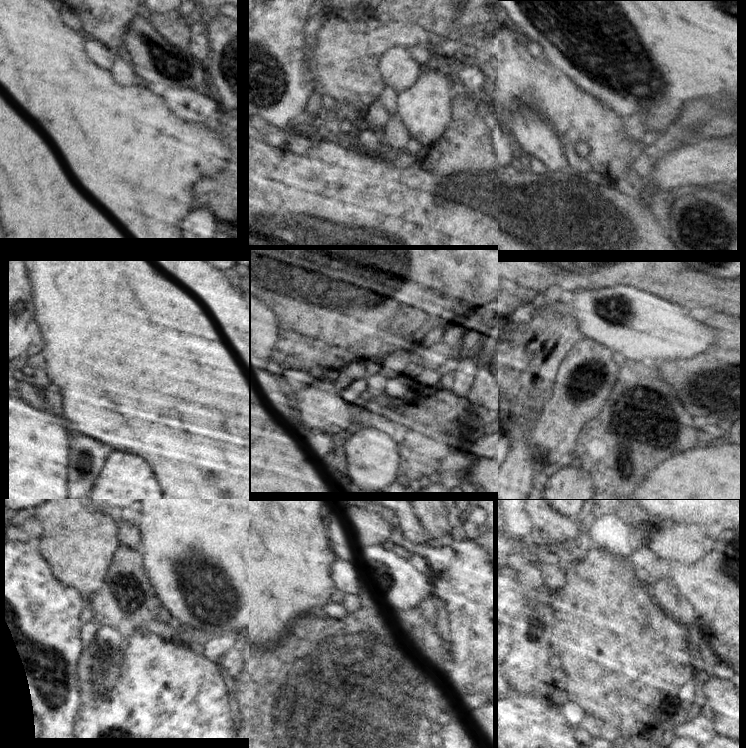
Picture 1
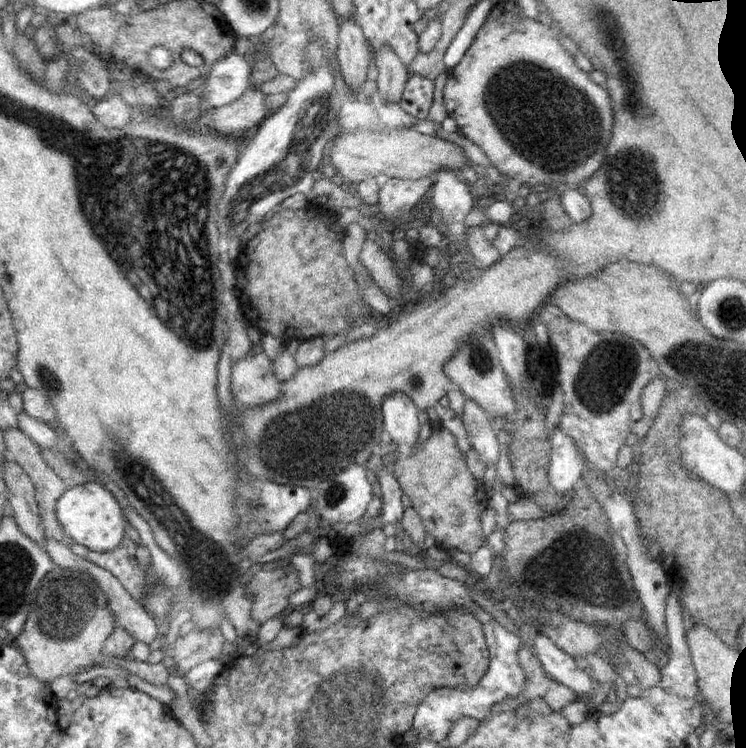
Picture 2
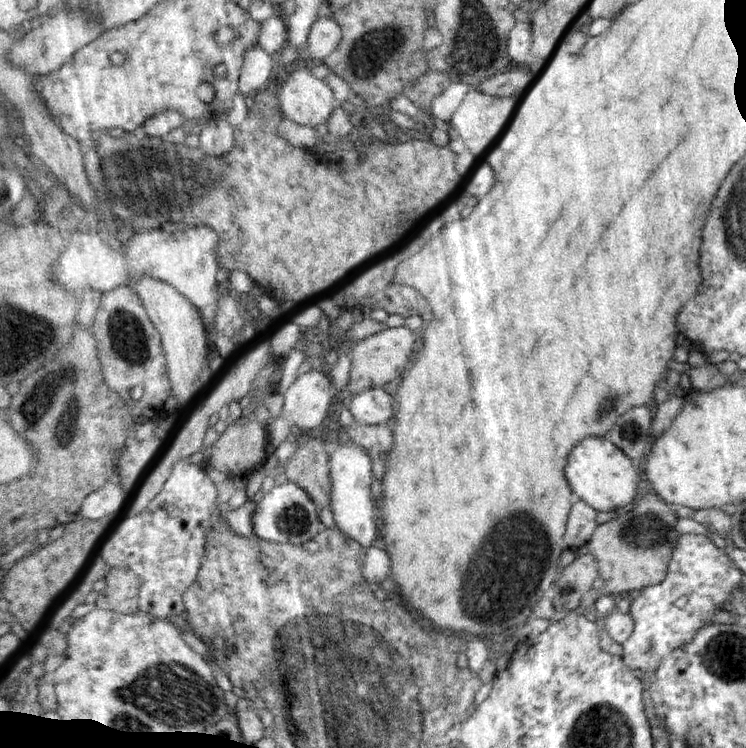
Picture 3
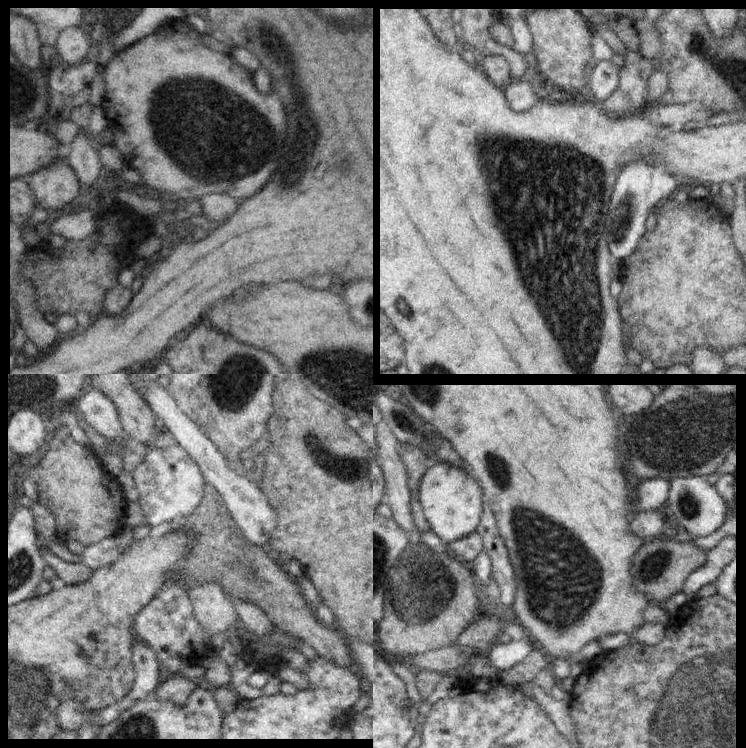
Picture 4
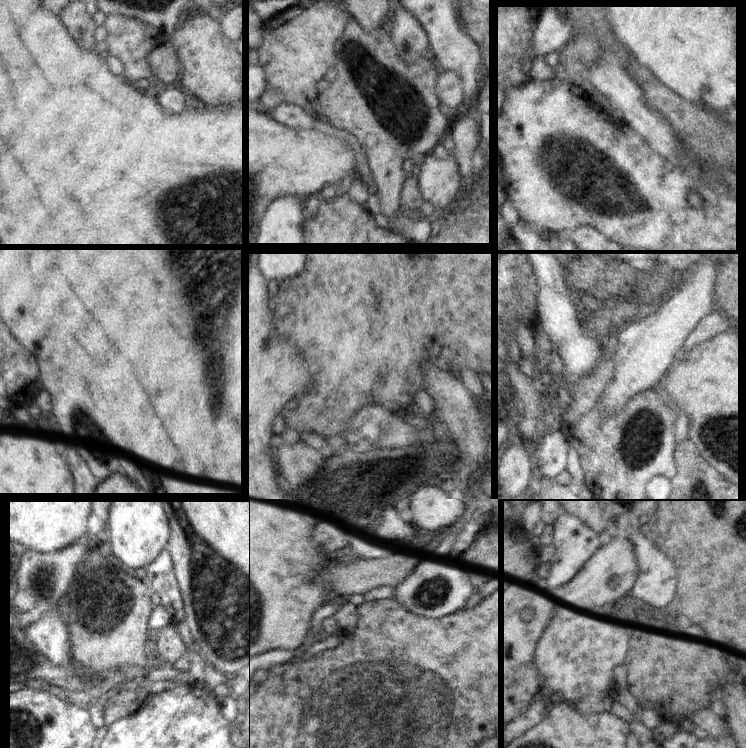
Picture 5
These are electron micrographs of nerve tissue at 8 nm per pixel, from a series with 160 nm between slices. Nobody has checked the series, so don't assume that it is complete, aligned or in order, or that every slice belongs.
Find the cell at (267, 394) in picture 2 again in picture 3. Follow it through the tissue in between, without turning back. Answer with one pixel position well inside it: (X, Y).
(382, 357)

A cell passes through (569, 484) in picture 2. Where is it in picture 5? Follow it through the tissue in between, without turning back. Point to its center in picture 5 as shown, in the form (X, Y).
(576, 544)

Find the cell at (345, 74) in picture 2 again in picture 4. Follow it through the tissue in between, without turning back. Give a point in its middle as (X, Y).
(721, 15)

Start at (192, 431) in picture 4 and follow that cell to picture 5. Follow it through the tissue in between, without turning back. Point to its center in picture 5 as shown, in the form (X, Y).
(656, 582)

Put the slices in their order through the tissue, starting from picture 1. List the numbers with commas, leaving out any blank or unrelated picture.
1, 3, 5, 4, 2

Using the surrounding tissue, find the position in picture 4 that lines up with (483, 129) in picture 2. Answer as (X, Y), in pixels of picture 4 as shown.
(140, 136)

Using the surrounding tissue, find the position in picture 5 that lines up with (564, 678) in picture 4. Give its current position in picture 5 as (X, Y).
(238, 690)

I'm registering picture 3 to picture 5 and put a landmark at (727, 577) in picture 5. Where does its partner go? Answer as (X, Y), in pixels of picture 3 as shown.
(30, 486)

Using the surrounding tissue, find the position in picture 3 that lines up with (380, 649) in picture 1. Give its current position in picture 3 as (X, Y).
(326, 641)

